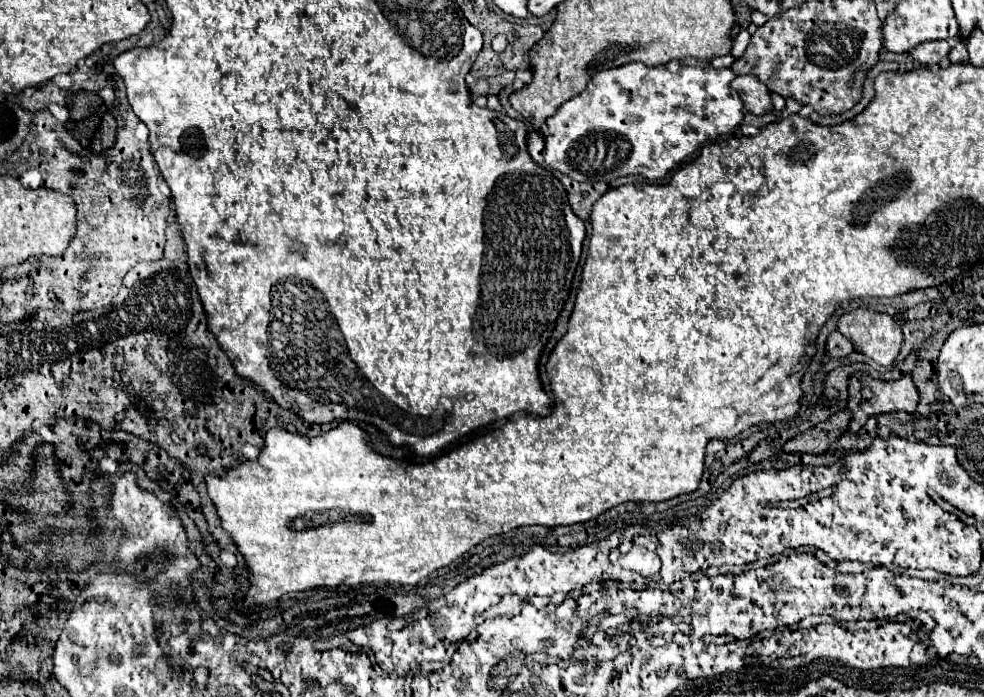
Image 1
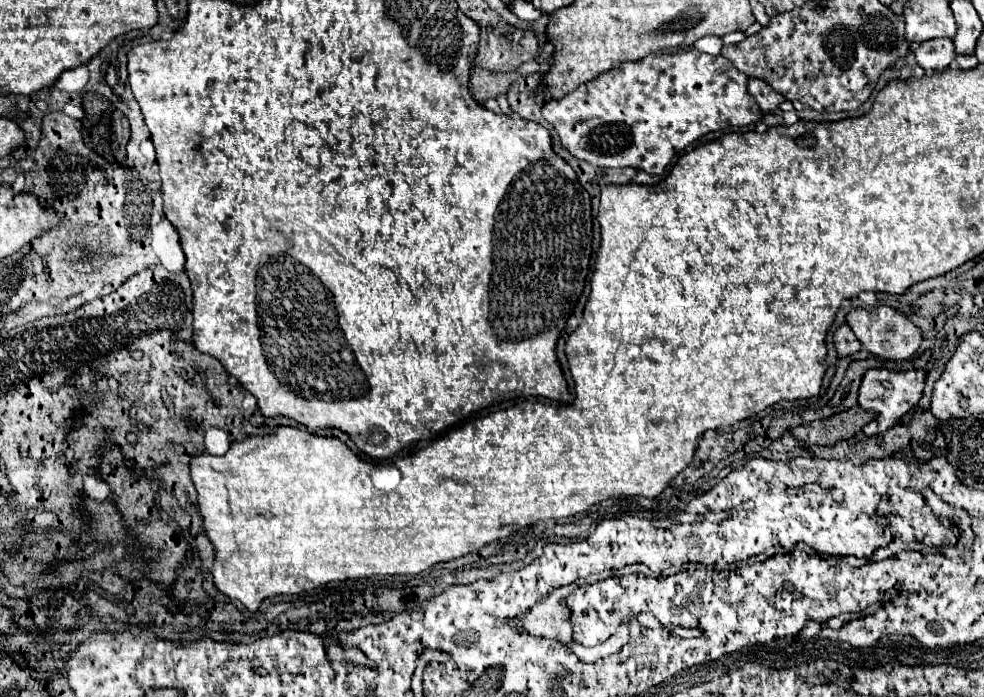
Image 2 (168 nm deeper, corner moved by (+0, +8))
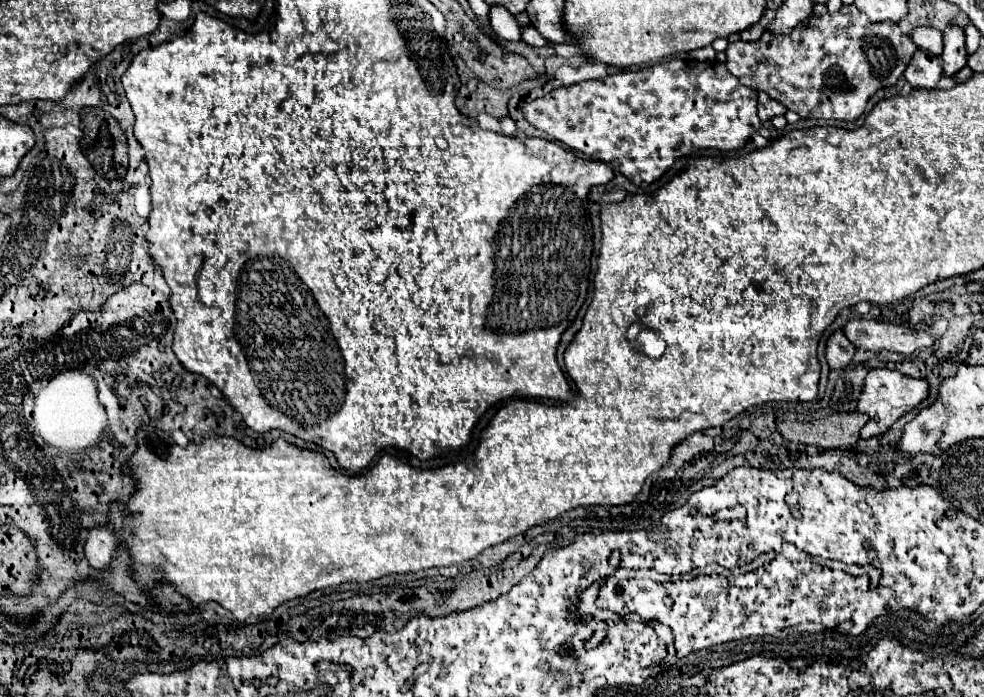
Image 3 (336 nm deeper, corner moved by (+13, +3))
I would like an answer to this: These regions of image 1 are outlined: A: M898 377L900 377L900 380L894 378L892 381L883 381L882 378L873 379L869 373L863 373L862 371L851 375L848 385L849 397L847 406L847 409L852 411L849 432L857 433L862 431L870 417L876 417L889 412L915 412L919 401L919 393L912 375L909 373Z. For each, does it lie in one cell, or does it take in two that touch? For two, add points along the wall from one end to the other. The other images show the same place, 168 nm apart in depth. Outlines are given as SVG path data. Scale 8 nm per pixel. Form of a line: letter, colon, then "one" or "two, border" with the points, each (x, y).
A: one

